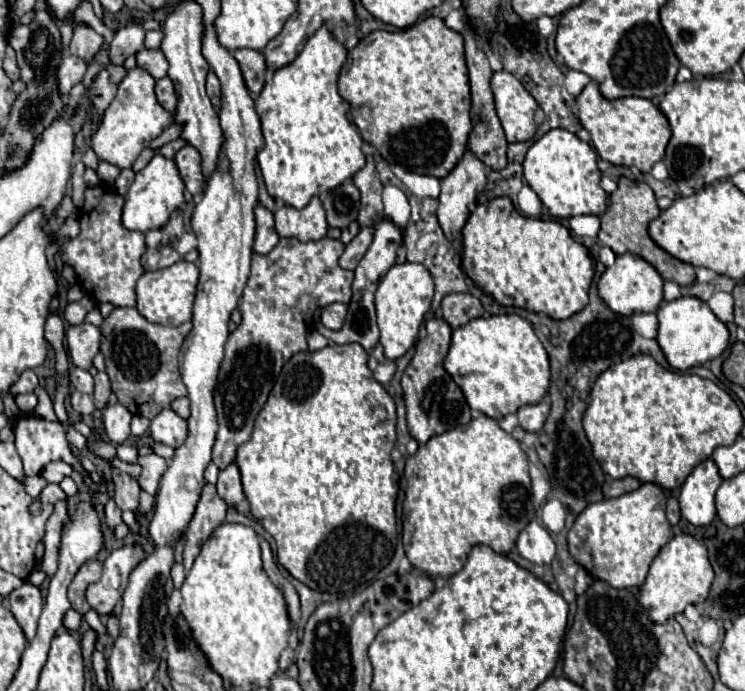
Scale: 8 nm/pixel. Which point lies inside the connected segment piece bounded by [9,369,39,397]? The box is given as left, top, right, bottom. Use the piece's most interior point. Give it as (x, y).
(26, 383)

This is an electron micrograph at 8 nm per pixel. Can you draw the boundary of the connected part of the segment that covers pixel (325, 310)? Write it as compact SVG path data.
M331 303L321 307L321 323L333 331L337 331L343 325L347 313L347 305L345 303Z

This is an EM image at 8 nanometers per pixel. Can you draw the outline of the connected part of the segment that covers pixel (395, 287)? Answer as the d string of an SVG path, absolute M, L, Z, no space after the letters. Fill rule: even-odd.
M401 263L393 265L387 271L375 293L377 325L381 331L379 343L383 345L387 359L395 361L413 347L421 321L431 307L431 301L433 301L433 281L429 277L429 271L421 263Z

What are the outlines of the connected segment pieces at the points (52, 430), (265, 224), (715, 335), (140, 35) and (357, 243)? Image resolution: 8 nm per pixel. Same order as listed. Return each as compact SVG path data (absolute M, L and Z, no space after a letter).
M21 415L13 429L15 447L23 461L25 475L39 475L49 461L65 461L69 465L77 463L61 423L35 415Z
M257 205L255 207L255 221L257 221L257 229L255 229L253 251L259 255L267 255L279 243L279 235L273 227L273 213L267 211L265 207Z
M679 297L675 301L665 301L657 309L659 317L659 335L657 343L665 353L669 365L677 371L687 371L691 367L705 365L707 361L717 359L729 343L729 331L723 321L719 321L713 311L697 297Z
M137 23L121 27L109 47L109 59L113 65L123 65L123 61L131 55L135 55L139 49L143 49L143 39L145 39L145 29Z
M365 227L359 231L359 235L345 247L343 255L339 257L339 265L343 269L355 269L357 263L361 261L361 257L365 255L367 247L371 245L371 239L373 239L373 227Z

